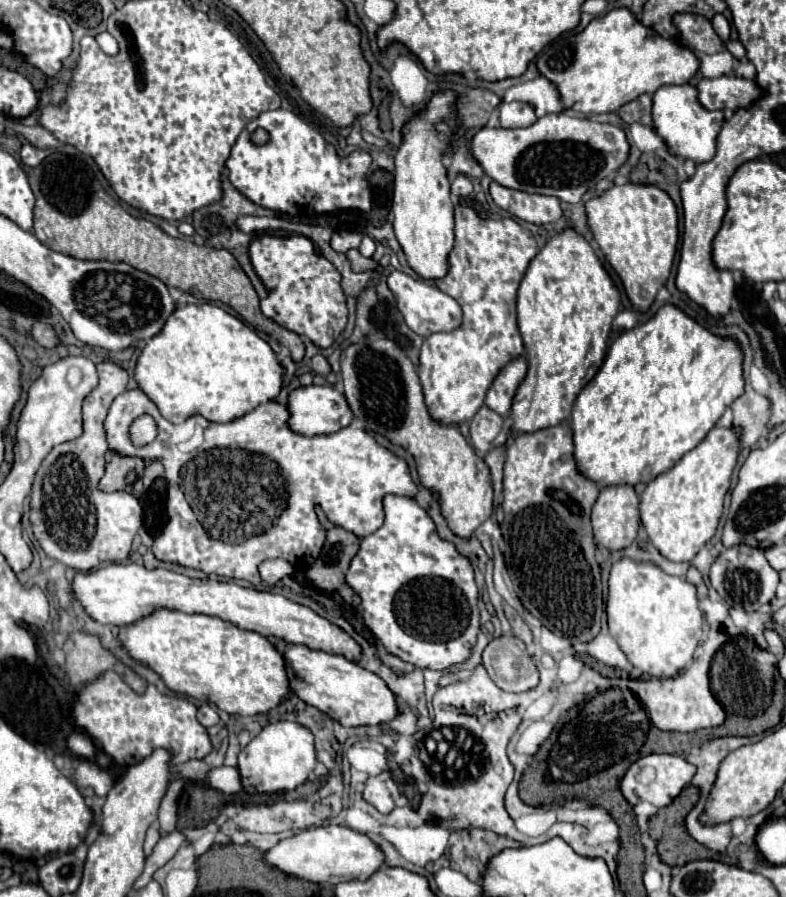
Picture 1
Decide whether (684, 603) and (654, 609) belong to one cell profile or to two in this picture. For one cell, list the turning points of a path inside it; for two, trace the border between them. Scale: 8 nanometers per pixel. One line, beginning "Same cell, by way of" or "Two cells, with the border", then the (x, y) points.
Same cell, by way of (667, 595)

